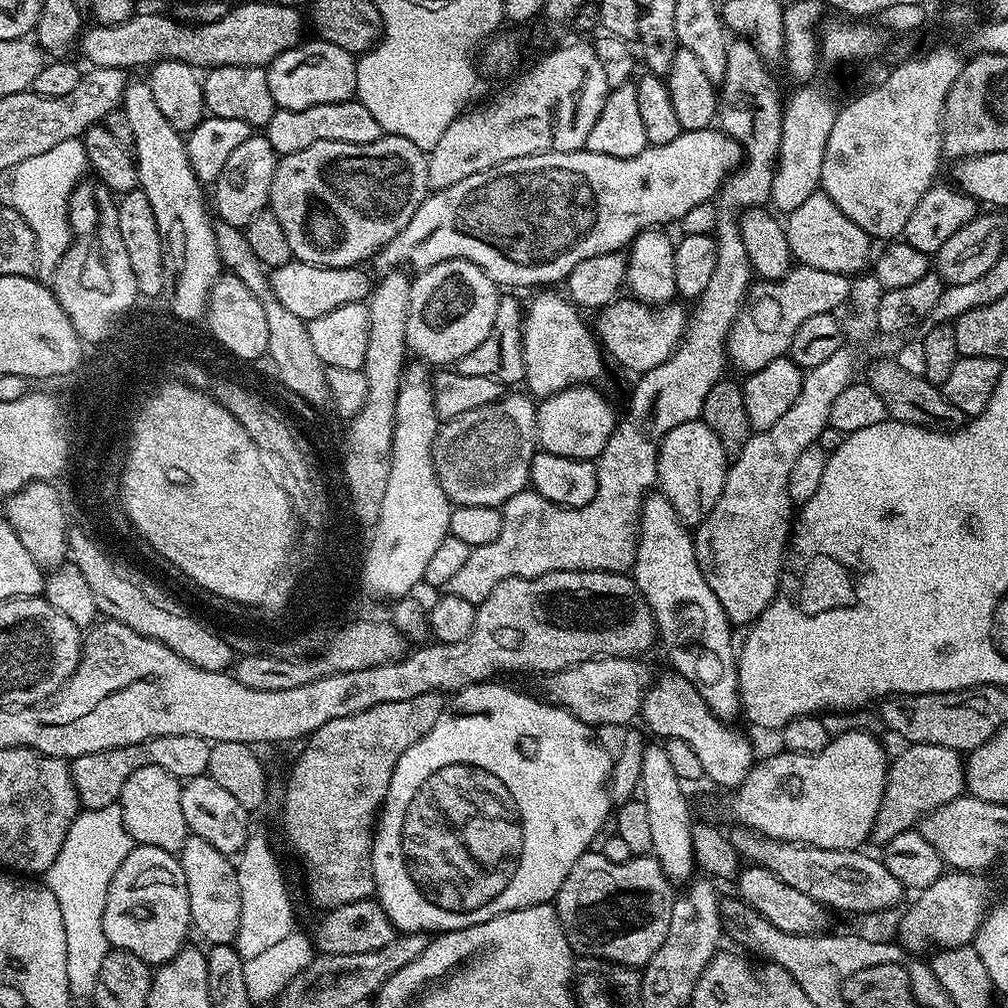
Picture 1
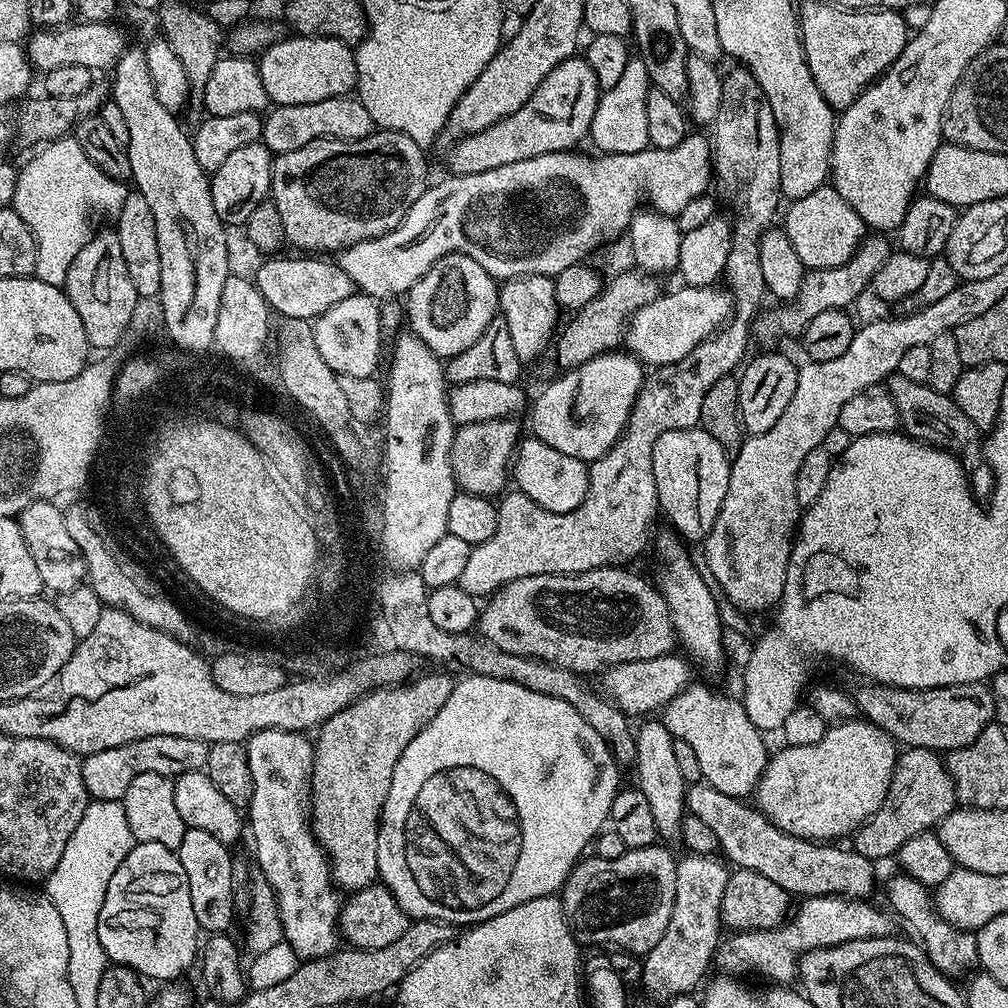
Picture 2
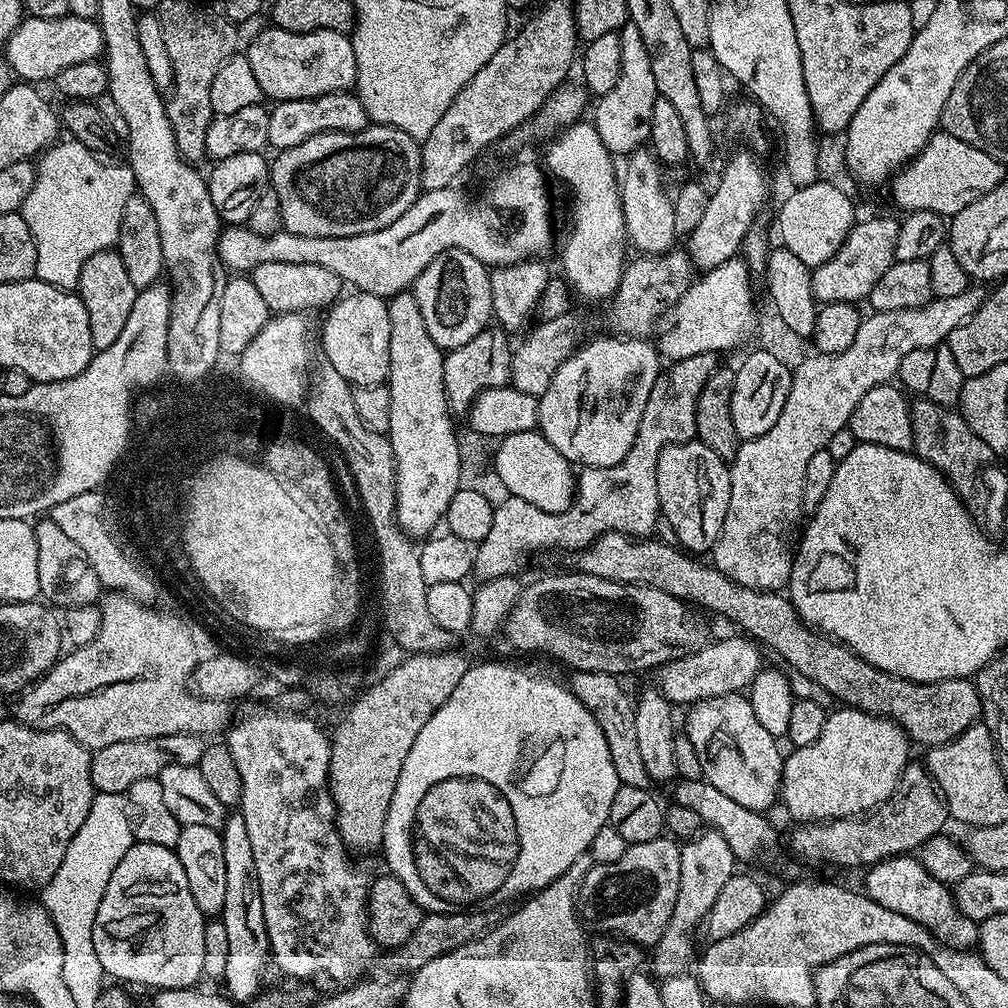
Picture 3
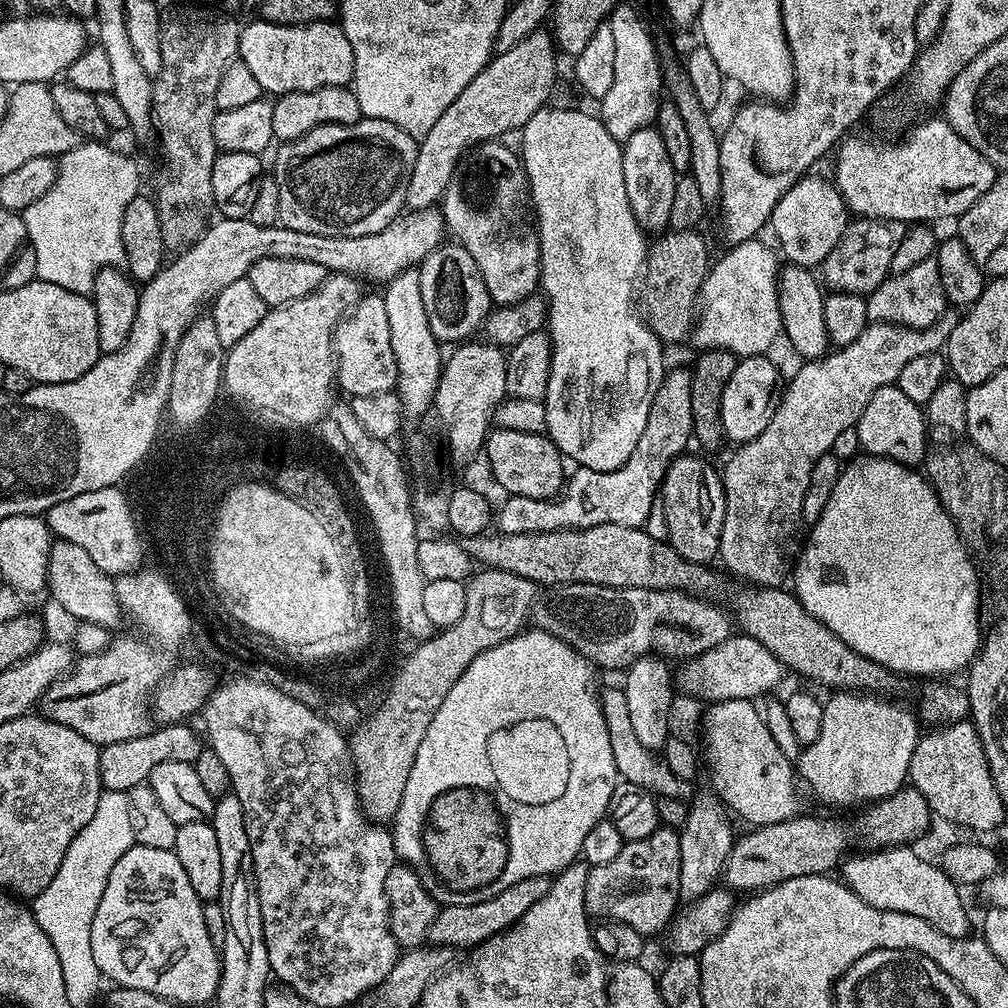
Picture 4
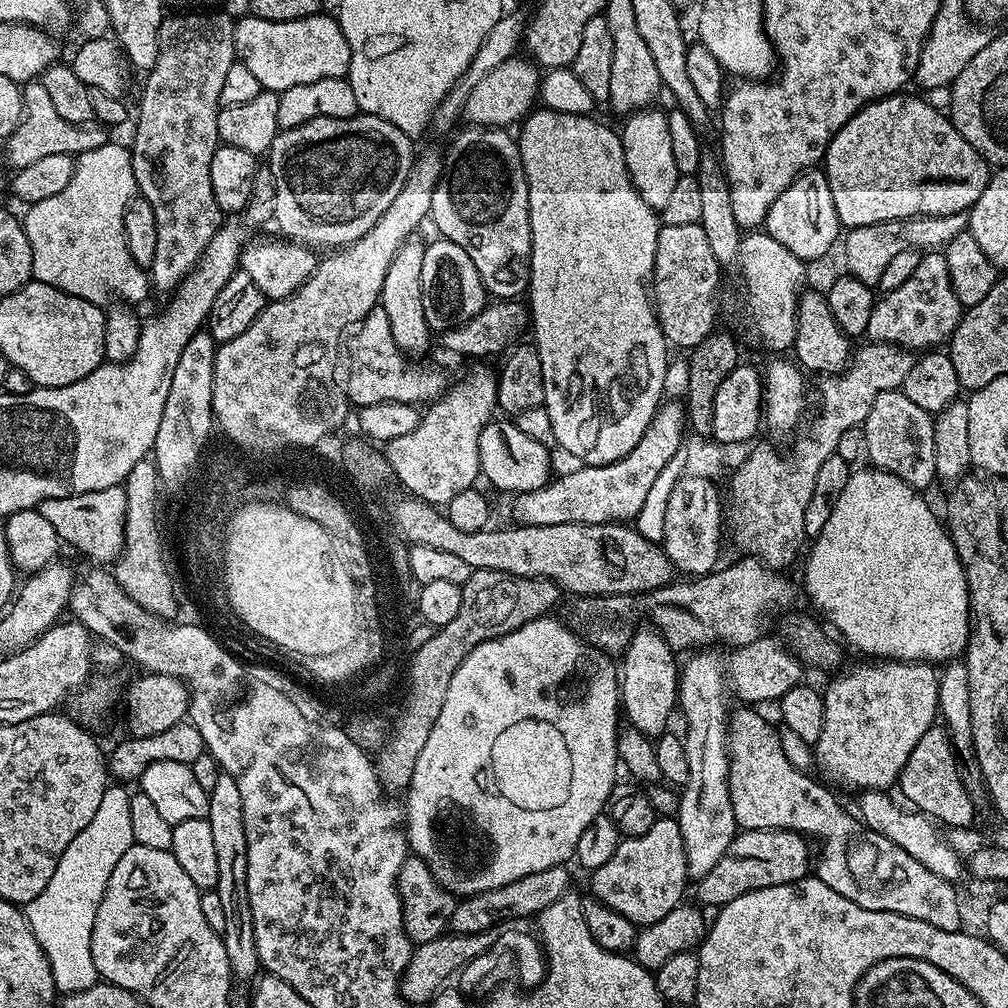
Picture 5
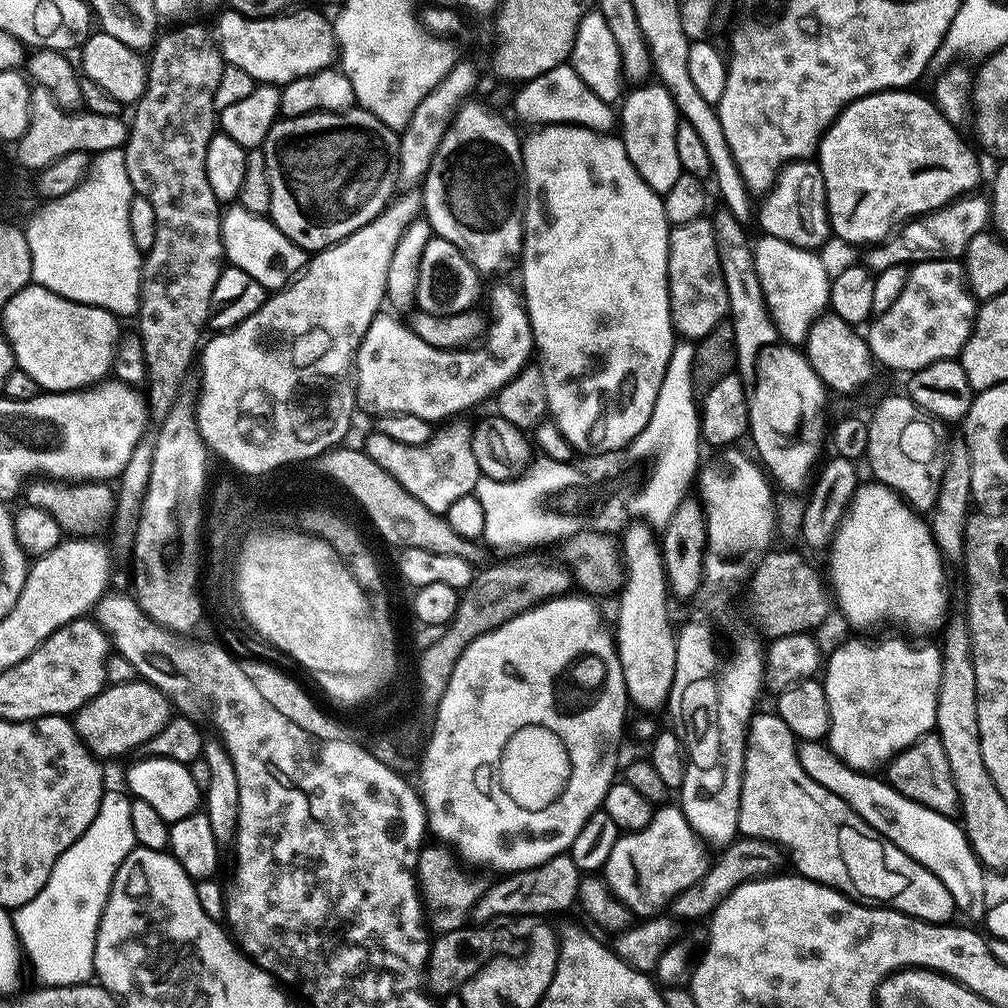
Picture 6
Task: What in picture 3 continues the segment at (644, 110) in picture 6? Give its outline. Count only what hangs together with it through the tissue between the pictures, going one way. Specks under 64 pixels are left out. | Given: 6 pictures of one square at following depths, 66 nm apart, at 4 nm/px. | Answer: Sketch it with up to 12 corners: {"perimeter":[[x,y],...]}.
{"perimeter":[[627,153],[618,176],[629,245],[673,251],[674,206],[660,160]]}

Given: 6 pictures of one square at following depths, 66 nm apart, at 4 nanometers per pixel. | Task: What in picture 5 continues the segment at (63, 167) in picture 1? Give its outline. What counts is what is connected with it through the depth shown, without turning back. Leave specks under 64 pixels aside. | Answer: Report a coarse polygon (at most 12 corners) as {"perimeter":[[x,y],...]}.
{"perimeter":[[131,151],[79,153],[22,223],[41,284],[140,306],[130,258]]}

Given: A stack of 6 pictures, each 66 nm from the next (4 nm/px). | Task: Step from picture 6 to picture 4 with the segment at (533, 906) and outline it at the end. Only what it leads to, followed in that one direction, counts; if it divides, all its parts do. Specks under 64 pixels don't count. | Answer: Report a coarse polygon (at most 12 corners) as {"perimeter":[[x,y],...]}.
{"perimeter":[[522,878],[486,902],[445,904],[427,943],[471,950],[514,926],[552,888]]}

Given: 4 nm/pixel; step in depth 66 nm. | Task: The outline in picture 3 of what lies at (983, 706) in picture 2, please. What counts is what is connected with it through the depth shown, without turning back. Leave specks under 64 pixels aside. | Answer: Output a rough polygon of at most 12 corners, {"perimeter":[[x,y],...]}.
{"perimeter":[[604,532],[575,571],[721,612],[833,701],[913,745],[981,719],[971,679],[916,684],[655,538]]}

